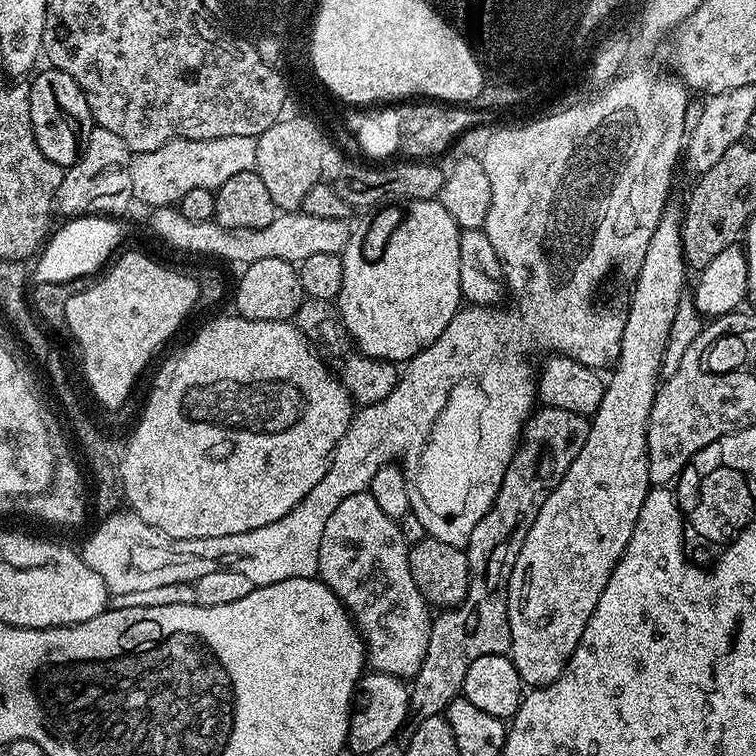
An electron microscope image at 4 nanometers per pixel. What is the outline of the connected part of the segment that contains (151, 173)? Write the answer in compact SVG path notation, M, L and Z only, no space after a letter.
M251 136L210 138L209 140L171 140L158 150L137 152L129 166L132 194L147 206L172 206L180 201L182 194L205 187L208 180L217 185L225 184L234 174L251 172L256 166L256 141Z

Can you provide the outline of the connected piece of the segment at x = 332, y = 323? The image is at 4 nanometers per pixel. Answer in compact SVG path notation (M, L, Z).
M313 296L305 298L298 306L294 323L296 329L308 339L309 344L319 349L321 353L327 354L329 352L334 359L340 360L338 379L348 389L348 395L352 397L357 405L377 404L379 400L388 397L390 390L397 382L398 368L395 368L388 361L391 359L377 358L372 354L361 354L349 343L341 321L338 319L338 313L333 301L319 300Z

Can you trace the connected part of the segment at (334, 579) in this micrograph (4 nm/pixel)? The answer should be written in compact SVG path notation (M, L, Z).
M368 490L359 492L358 494L350 494L350 498L342 498L342 502L338 502L338 506L334 510L334 514L330 514L330 518L326 518L326 530L322 530L322 542L318 550L318 573L319 579L323 580L331 592L344 604L352 622L356 626L356 631L360 633L360 638L364 642L364 651L366 653L366 664L371 671L381 672L382 674L390 674L397 676L399 680L408 682L413 676L418 674L418 670L422 666L422 662L426 658L426 646L430 646L430 630L434 619L433 613L430 611L430 605L424 599L424 595L418 590L418 586L414 586L414 574L410 574L410 558L408 557L408 549L410 545L402 538L402 530L399 523L395 519L387 516L386 512L374 502Z

